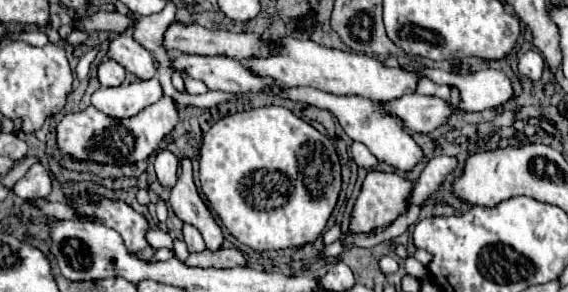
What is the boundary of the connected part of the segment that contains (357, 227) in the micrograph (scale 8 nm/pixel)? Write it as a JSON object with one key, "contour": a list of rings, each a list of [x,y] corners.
{"contour":[[[369,170],[363,184],[361,192],[355,200],[355,206],[351,210],[351,222],[349,222],[349,232],[353,234],[367,234],[377,228],[383,228],[391,224],[397,216],[401,216],[407,206],[409,206],[409,194],[411,188],[415,186],[413,180],[407,180],[395,172],[381,172],[381,170]]]}

